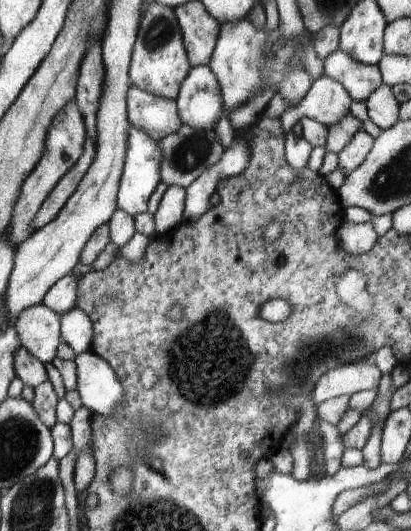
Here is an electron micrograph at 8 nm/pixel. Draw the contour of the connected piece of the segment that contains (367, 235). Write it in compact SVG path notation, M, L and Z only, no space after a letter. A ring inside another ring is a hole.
M344 220L336 231L338 245L350 255L362 255L373 250L377 234L372 227L372 221L353 224Z

